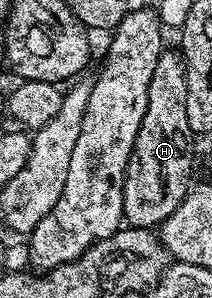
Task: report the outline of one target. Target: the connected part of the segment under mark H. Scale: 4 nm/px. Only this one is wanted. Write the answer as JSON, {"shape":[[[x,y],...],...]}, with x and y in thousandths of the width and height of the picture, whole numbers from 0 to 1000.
{"shape":[[[783,164],[726,218],[726,258],[708,258],[708,339],[689,339],[689,393],[670,393],[670,433],[632,473],[613,540],[585,584],[585,728],[627,762],[750,765],[759,748],[840,701],[840,688],[896,638],[887,597],[906,587],[906,477],[915,456],[877,406],[877,232],[854,174]]]}

